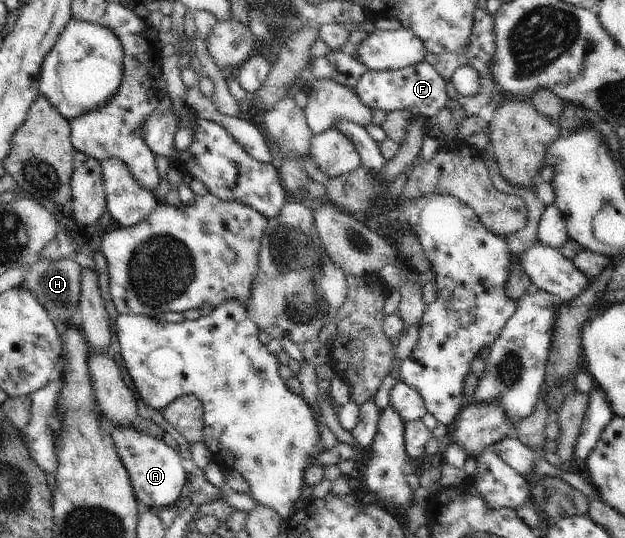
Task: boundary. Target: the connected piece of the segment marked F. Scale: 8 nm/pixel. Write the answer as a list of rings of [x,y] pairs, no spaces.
[[[425,60],[393,71],[367,70],[354,90],[360,100],[373,109],[383,109],[387,112],[410,109],[421,112],[428,122],[439,115],[439,111],[444,108],[449,98],[445,80]]]

